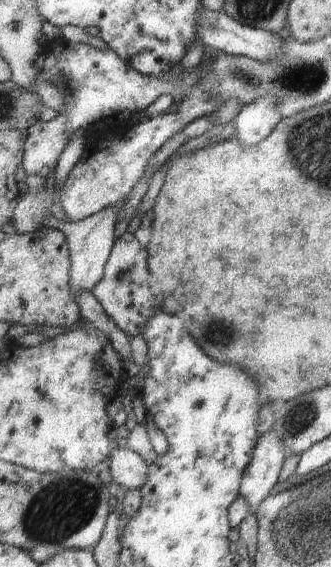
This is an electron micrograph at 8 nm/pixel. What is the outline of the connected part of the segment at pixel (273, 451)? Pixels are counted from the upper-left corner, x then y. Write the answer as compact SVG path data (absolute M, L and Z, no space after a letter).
M269 429L260 436L252 457L252 462L248 465L241 482L241 495L244 495L248 499L254 514L260 504L262 504L262 501L266 500L272 494L274 486L281 484L279 483L280 472L282 472L282 464L284 464L287 456L288 452L284 441L277 435L276 431Z

